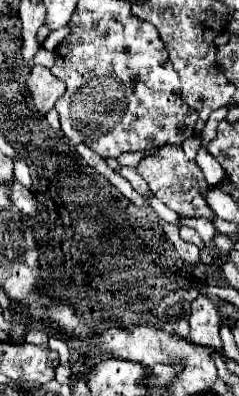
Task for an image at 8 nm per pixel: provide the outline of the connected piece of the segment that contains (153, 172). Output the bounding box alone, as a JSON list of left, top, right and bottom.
[138,146,214,220]

